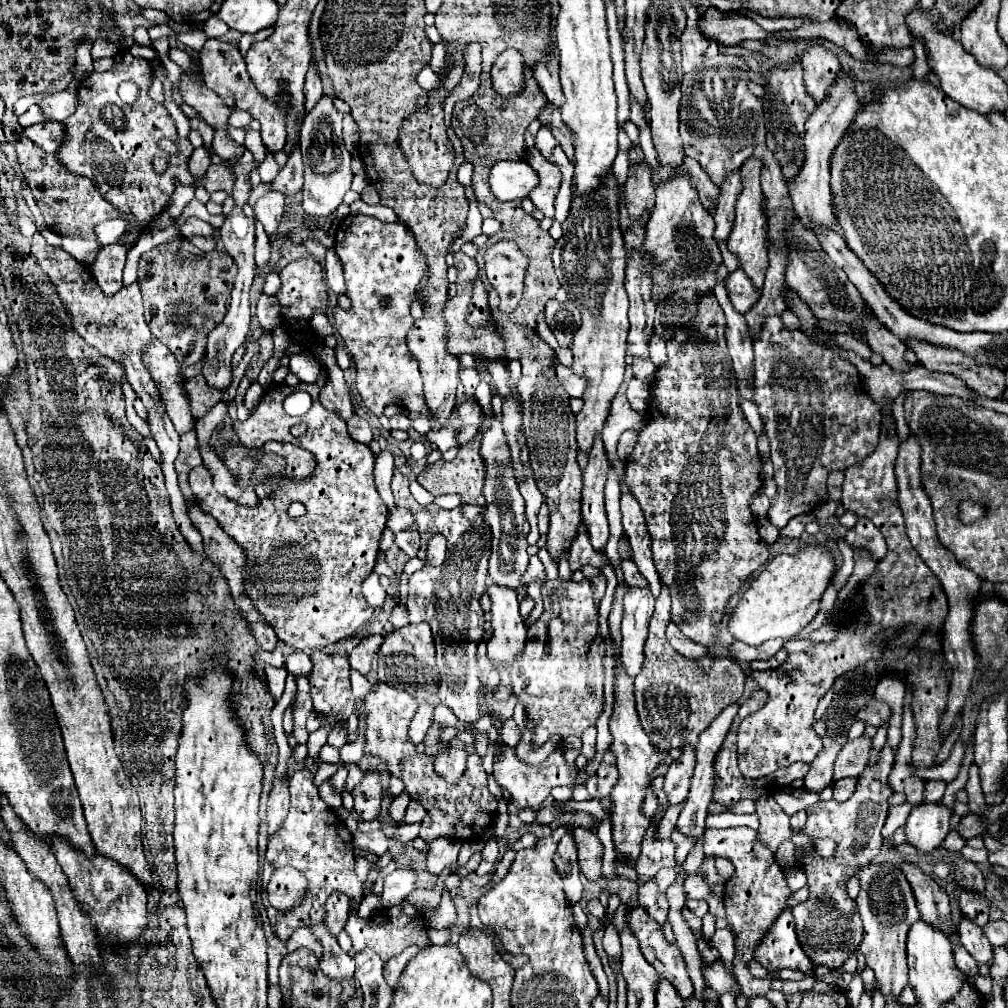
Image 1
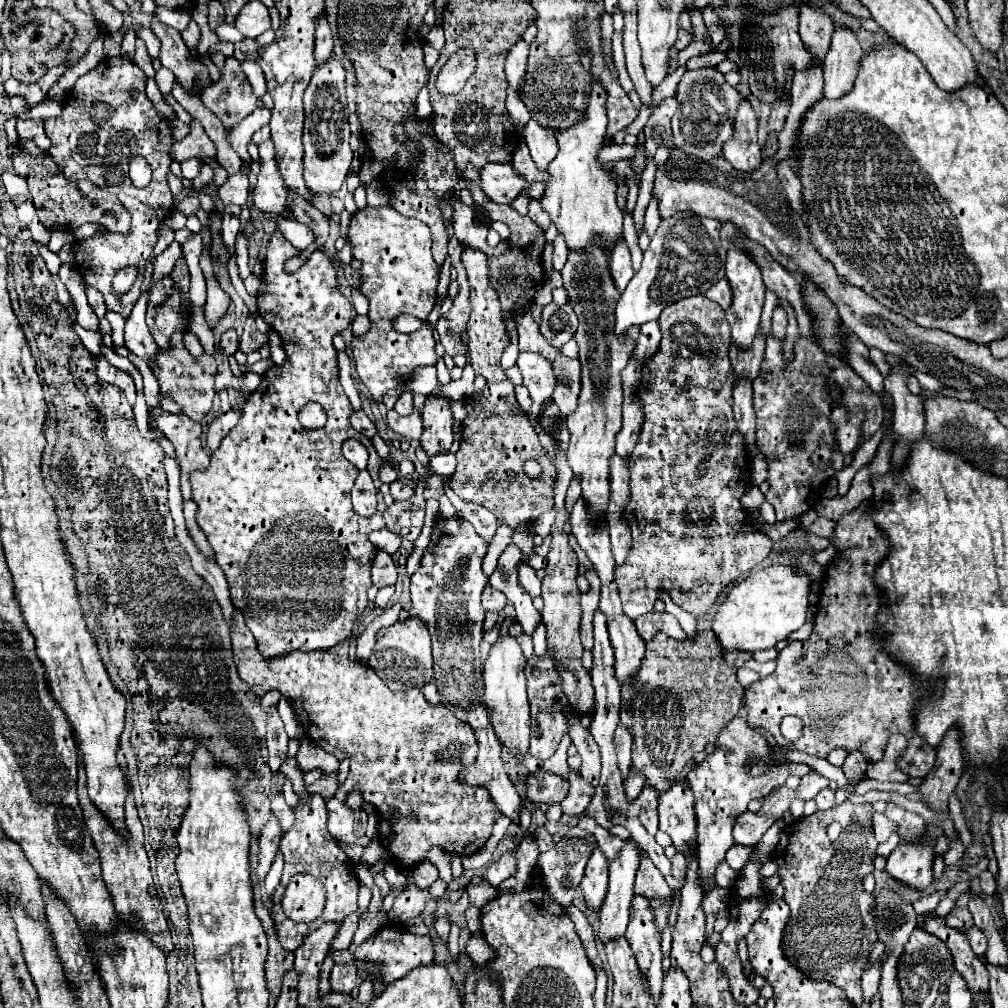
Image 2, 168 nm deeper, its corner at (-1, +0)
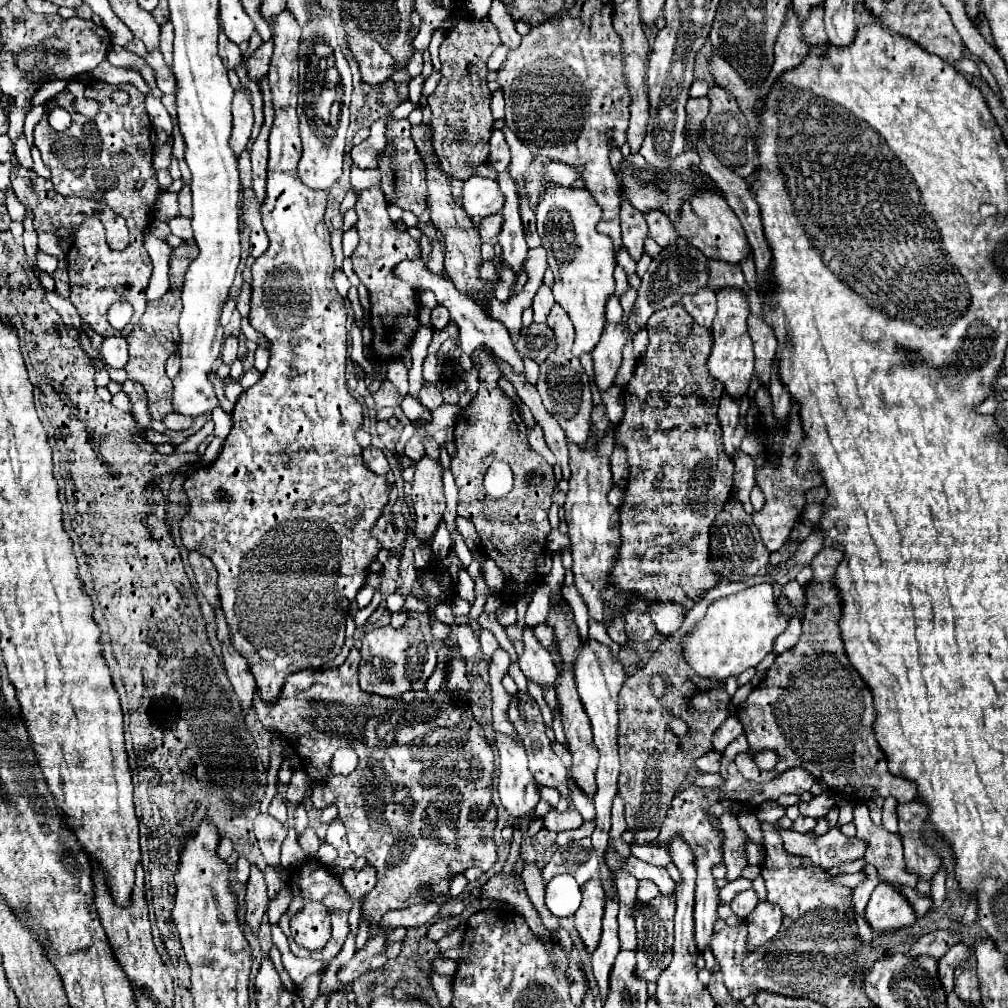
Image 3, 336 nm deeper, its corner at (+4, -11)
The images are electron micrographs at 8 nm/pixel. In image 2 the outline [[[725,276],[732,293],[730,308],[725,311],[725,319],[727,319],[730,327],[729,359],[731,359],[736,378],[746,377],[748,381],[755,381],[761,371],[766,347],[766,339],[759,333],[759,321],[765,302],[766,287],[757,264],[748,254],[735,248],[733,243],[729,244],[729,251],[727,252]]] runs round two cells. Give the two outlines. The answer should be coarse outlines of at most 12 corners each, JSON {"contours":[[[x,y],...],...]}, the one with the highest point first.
{"contours":[[[729,244],[732,293],[725,319],[731,346],[745,350],[759,333],[766,287],[757,264]],[[761,333],[745,350],[731,346],[736,378],[755,381],[761,371],[766,339]]]}

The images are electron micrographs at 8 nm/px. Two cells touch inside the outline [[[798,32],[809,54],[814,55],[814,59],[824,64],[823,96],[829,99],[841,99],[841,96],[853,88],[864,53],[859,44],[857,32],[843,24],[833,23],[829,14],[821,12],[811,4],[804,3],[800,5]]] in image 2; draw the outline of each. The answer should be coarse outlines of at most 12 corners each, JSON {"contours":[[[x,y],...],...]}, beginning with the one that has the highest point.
{"contours":[[[800,5],[798,32],[814,59],[822,61],[834,31],[829,14]],[[835,22],[822,60],[824,97],[841,99],[857,79],[857,32]]]}

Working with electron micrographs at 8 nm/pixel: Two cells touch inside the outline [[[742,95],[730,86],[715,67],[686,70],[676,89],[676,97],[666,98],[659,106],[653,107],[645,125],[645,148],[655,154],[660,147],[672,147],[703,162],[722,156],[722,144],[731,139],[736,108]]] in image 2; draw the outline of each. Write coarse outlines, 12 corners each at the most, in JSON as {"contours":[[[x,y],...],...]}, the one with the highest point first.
{"contours":[[[715,67],[686,70],[672,144],[722,156],[742,95]],[[676,97],[653,107],[645,125],[645,148],[655,154],[672,144]]]}

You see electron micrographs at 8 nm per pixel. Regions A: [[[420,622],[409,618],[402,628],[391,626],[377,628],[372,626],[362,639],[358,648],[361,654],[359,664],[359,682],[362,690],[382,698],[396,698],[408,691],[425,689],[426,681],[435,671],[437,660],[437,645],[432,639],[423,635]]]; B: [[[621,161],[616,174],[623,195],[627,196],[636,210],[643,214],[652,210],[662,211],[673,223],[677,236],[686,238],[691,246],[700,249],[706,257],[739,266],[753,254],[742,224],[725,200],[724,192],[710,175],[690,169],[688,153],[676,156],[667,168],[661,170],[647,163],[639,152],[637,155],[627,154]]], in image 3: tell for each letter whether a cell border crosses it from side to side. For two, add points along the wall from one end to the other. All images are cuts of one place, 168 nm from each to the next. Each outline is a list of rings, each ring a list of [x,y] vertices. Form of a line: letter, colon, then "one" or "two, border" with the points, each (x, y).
A: one
B: two, border (724, 198), (704, 189), (682, 206), (680, 216), (674, 224)

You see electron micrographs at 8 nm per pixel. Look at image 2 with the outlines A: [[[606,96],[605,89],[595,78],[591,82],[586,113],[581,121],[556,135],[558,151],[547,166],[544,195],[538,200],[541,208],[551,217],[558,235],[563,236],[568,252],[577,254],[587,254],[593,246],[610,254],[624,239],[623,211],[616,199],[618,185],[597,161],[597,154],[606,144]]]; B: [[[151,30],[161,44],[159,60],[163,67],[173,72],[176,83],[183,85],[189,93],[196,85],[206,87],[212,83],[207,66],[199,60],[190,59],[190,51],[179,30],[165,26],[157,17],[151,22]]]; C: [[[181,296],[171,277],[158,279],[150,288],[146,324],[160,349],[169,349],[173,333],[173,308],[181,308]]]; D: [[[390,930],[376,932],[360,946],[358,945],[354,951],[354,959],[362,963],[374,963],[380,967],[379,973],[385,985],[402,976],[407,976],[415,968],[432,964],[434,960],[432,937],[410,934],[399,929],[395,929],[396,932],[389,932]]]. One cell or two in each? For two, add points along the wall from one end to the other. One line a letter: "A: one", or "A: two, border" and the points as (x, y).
A: one
B: one
C: one
D: one

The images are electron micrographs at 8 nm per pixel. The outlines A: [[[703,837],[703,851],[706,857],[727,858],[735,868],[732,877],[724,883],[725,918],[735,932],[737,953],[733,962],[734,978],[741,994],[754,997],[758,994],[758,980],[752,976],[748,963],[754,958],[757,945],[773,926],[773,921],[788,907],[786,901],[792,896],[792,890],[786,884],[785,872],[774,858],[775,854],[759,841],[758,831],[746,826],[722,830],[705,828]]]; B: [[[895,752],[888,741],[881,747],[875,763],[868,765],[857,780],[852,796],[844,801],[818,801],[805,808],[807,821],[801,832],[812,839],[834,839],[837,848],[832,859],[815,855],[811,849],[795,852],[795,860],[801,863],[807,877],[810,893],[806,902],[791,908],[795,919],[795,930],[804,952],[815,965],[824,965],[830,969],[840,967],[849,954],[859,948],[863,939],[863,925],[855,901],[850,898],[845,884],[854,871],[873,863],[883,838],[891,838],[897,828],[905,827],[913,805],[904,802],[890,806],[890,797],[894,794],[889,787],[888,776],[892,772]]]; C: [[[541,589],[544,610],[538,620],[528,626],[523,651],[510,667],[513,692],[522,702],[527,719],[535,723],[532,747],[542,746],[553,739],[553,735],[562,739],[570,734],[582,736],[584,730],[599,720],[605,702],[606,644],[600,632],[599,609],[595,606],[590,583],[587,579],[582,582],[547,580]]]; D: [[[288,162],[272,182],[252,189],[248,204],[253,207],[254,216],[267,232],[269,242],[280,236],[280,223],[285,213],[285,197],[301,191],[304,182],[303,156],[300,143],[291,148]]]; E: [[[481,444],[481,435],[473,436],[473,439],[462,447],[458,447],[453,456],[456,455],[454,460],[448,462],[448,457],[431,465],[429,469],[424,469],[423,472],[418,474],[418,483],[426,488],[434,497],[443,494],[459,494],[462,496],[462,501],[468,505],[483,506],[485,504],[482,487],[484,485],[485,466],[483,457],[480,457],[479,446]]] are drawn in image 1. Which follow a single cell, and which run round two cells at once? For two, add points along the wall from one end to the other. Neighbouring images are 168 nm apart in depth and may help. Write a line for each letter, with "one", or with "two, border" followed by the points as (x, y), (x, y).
A: one
B: two, border (891, 806), (887, 810), (887, 815), (880, 831), (883, 837)
C: one
D: two, border (284, 197), (279, 191), (268, 190), (253, 206)
E: one

